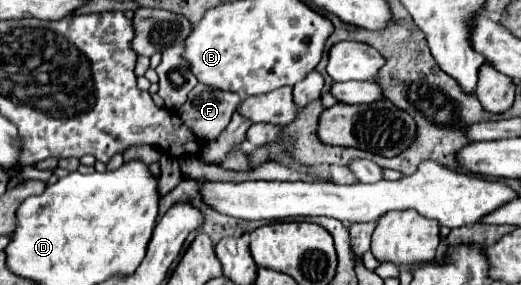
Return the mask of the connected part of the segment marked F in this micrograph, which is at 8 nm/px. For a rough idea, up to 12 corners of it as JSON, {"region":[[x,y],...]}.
{"region":[[197,84],[179,108],[201,140],[215,140],[241,98]]}

